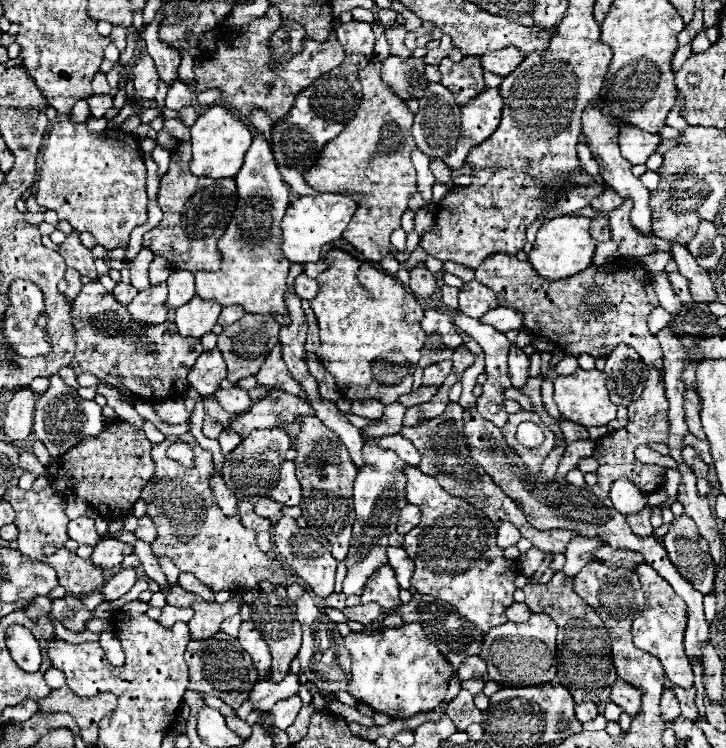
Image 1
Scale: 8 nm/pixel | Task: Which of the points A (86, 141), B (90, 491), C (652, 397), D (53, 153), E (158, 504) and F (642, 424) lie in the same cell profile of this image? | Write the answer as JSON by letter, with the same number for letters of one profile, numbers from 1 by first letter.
{"A":1,"B":2,"C":3,"D":1,"E":4,"F":3}

